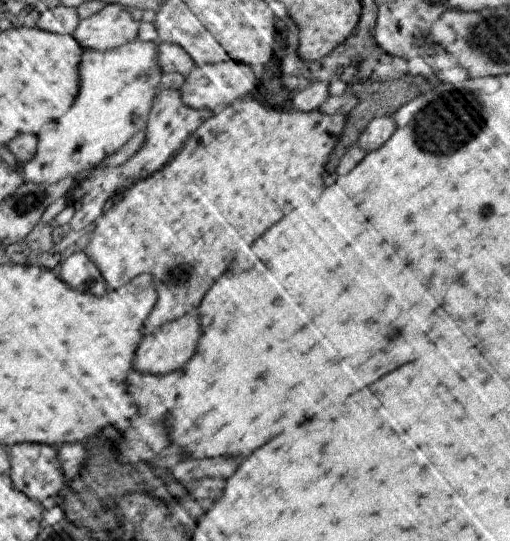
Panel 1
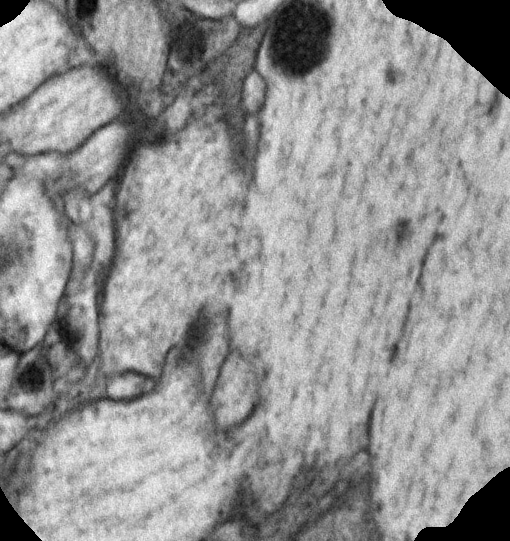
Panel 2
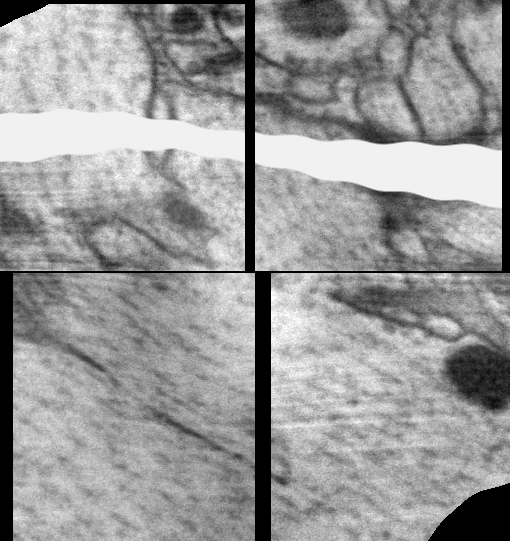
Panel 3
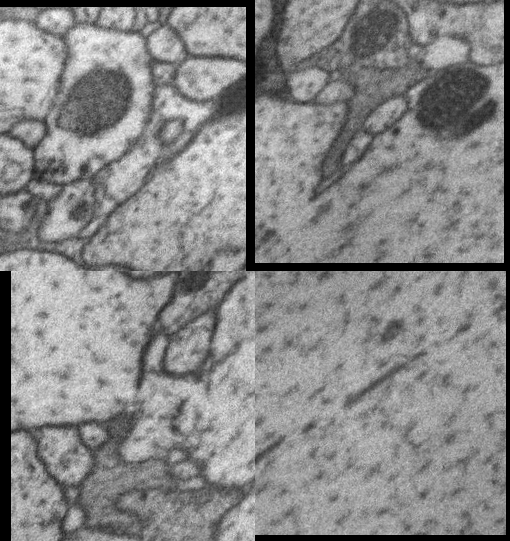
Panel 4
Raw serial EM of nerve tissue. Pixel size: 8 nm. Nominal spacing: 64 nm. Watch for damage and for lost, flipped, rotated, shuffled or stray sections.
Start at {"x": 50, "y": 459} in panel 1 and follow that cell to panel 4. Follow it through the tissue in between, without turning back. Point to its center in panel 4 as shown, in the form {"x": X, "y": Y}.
{"x": 68, "y": 461}

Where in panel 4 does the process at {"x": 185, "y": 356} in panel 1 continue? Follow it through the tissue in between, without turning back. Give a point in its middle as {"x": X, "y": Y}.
{"x": 186, "y": 352}

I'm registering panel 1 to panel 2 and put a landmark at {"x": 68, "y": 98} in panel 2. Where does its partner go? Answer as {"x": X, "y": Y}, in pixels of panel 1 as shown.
{"x": 226, "y": 18}

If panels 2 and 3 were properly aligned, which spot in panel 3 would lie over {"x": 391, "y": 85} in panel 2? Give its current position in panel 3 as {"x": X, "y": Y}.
{"x": 422, "y": 455}

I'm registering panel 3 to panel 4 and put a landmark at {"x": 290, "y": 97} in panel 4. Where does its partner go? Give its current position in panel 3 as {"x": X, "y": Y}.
{"x": 385, "y": 229}

